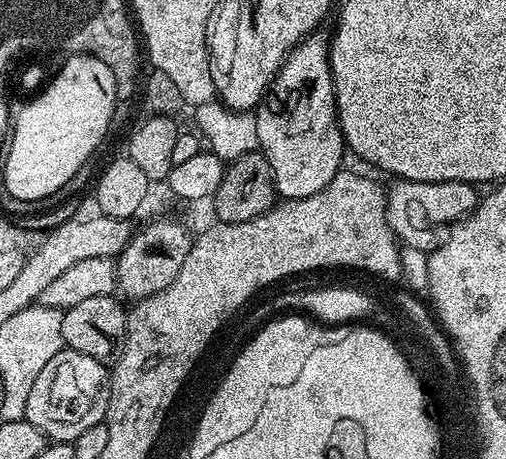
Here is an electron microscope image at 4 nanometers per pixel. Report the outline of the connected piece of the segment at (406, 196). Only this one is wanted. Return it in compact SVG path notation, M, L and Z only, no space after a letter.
M397 180L388 185L385 197L385 209L393 235L405 248L414 248L416 252L426 254L433 251L439 243L439 235L433 227L436 224L452 226L464 216L468 216L477 207L476 187L463 182L415 182Z

